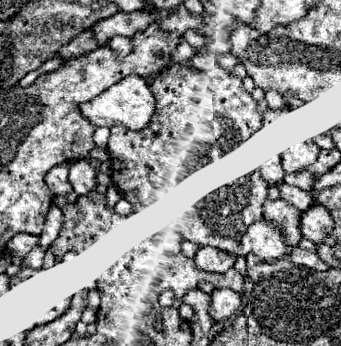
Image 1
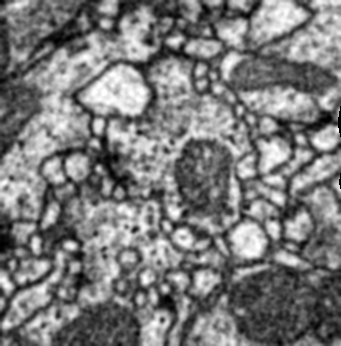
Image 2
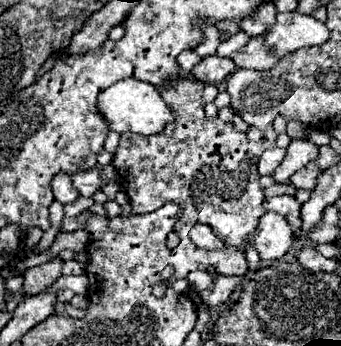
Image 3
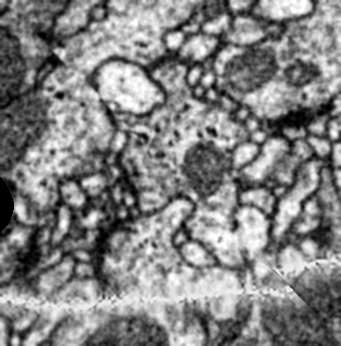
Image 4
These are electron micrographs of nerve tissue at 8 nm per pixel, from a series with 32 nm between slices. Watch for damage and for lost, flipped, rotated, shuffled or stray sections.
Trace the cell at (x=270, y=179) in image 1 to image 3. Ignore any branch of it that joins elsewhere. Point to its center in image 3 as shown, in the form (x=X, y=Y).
(x=272, y=158)

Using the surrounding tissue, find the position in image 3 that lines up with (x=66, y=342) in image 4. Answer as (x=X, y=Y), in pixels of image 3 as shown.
(x=40, y=341)

